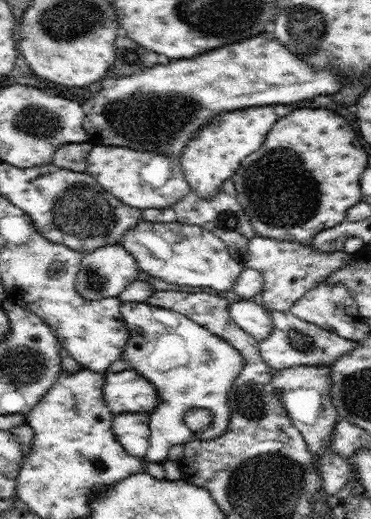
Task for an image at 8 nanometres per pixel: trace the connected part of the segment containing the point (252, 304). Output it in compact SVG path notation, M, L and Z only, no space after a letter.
M245 299L228 305L230 317L258 342L266 339L273 330L273 319L258 299Z

